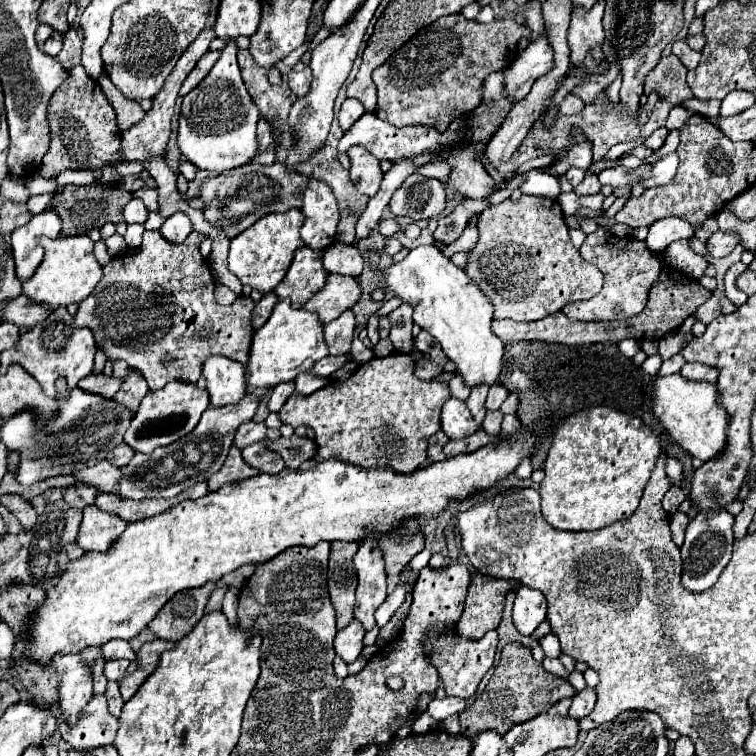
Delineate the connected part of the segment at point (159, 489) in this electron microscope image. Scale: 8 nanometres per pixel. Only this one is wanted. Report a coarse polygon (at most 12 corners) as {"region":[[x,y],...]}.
{"region":[[258,397],[210,407],[198,427],[136,453],[114,495],[176,497],[220,471]]}

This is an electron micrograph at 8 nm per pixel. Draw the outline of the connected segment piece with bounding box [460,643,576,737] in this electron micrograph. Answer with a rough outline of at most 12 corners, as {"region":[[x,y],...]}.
{"region":[[508,643],[484,693],[460,715],[462,735],[548,711],[576,689]]}

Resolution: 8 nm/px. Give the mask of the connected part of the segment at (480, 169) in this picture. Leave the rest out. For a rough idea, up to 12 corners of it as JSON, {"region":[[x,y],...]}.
{"region":[[462,147],[446,157],[454,165],[448,183],[472,199],[486,199],[498,187]]}

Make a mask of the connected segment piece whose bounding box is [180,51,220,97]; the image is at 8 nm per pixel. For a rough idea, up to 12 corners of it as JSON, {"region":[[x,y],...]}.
{"region":[[206,51],[180,87],[190,93],[214,67],[220,51]]}

